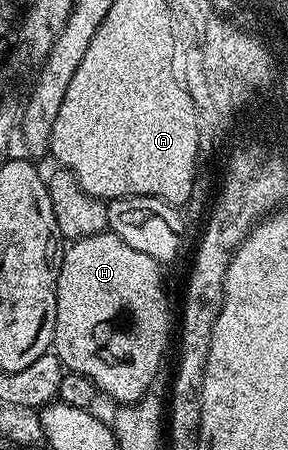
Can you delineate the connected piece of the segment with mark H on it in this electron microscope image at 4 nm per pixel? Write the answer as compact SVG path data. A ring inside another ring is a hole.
M96 233L90 237L80 237L68 246L70 249L60 254L57 269L57 314L55 315L55 331L53 332L52 352L56 353L61 364L70 373L78 373L97 386L102 394L114 397L117 403L137 402L154 387L153 380L161 369L161 360L165 357L165 348L169 345L169 301L165 298L165 281L161 278L162 262L151 259L151 255L143 255L143 251L135 251L135 247L127 247L119 235Z

